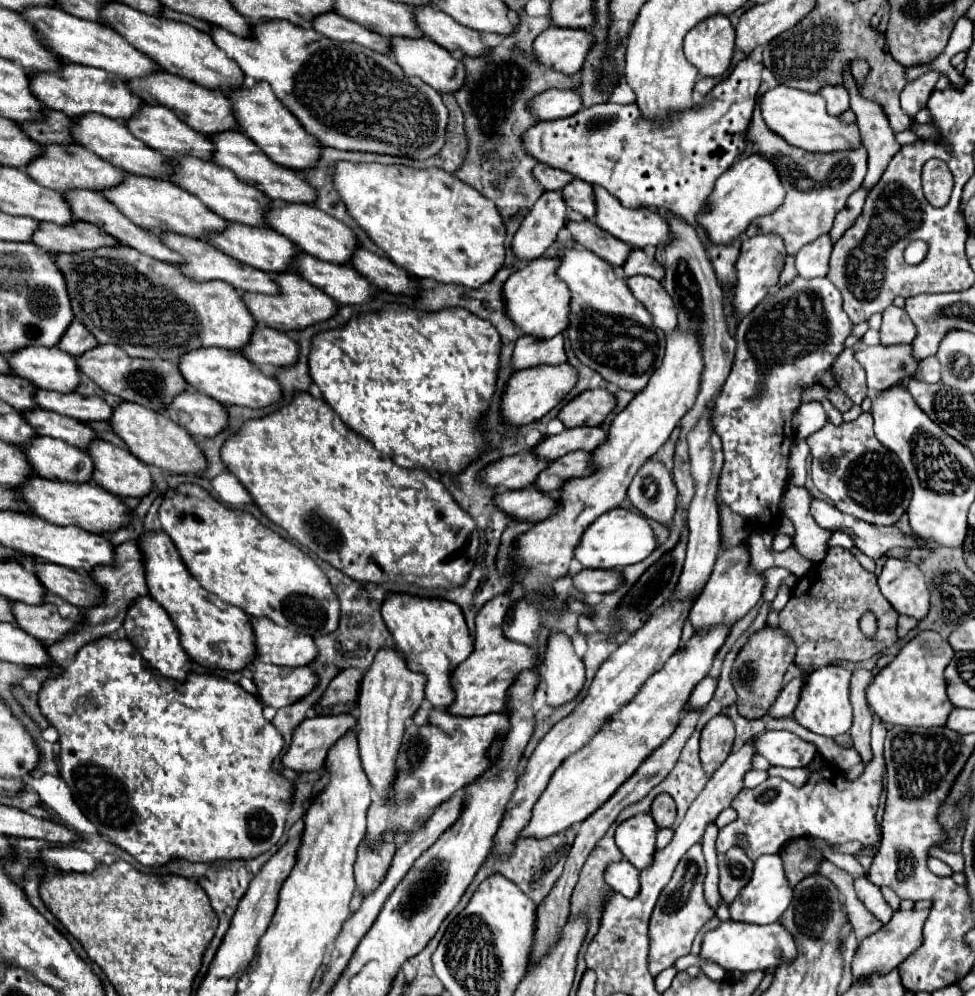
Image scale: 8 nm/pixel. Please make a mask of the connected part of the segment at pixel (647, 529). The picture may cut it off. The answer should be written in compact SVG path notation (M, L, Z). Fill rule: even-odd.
M614 508L596 518L584 532L582 542L576 548L574 558L584 568L626 568L630 564L642 562L656 550L656 536L650 522L638 514L624 508Z

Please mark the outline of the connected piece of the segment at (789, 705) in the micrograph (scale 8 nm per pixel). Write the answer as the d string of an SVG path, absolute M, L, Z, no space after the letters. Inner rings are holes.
M800 676L800 678L790 680L790 684L778 694L776 702L772 704L770 716L774 716L774 718L792 716L794 708L798 706L798 700L800 700L800 692L802 692L802 688L804 688L804 682L806 682L806 676Z

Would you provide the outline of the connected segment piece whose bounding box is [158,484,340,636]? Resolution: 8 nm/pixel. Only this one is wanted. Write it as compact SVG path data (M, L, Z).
M196 484L178 486L178 500L164 500L158 514L164 532L180 550L180 556L184 558L190 574L200 582L200 586L204 586L204 590L216 594L222 602L242 608L248 616L270 618L278 626L292 628L298 634L324 636L338 628L340 602L320 566L304 552L300 552L296 544L262 526L252 514L220 504Z

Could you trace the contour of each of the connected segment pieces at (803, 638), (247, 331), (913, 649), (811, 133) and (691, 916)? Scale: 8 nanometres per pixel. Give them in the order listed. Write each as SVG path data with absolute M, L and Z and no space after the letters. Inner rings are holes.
M830 548L824 562L814 564L812 570L798 580L788 606L780 612L780 630L796 644L794 664L812 674L818 668L838 662L862 662L882 650L890 648L896 636L898 614L890 602L880 594L876 576L860 566L860 562L846 548ZM872 612L878 620L874 638L866 638L860 630L860 618Z
M128 246L88 250L88 254L62 254L56 256L56 262L66 278L76 320L82 322L100 344L120 346L128 356L178 360L186 352L208 346L242 350L256 330L256 320L244 304L242 292L236 288L226 282L196 282L180 274L176 266L140 254Z
M920 632L914 640L910 640L900 654L882 668L874 682L866 690L866 698L870 708L886 722L886 724L900 724L900 726L920 726L920 728L934 728L944 726L950 712L952 702L946 694L946 678L944 670L954 656L952 646L940 638L936 632Z
M776 86L772 90L768 90L762 96L762 118L766 122L766 126L780 134L786 142L790 142L792 146L798 146L802 150L808 152L840 152L840 150L854 150L862 144L858 126L854 122L846 124L836 116L830 116L826 112L826 102L820 94L810 94L810 92L802 92L796 88L786 88L786 86Z
M692 846L688 854L678 862L672 880L662 890L656 908L650 916L650 974L656 978L662 970L674 966L680 956L686 956L692 948L692 942L698 930L714 918L714 910L704 900L704 878L706 878L706 862L702 854L702 846Z

